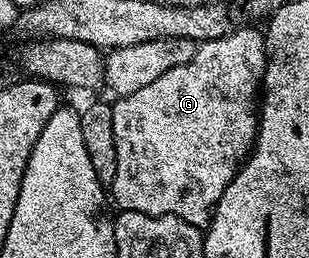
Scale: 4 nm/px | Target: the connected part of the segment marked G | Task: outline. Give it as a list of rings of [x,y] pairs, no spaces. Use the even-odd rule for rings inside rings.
[[[232,29],[230,34],[221,36],[217,40],[200,42],[193,52],[193,60],[189,64],[177,64],[177,68],[169,68],[153,84],[145,84],[145,88],[137,88],[137,92],[122,95],[112,105],[113,112],[113,136],[117,144],[117,176],[113,176],[109,187],[109,194],[115,197],[116,207],[119,210],[132,210],[133,212],[145,212],[149,216],[165,216],[172,214],[189,224],[200,228],[206,228],[211,223],[211,214],[215,206],[221,200],[225,188],[233,180],[233,176],[239,171],[240,165],[247,161],[252,150],[255,149],[255,135],[259,133],[259,107],[263,73],[267,67],[267,43],[264,35],[255,30]]]

